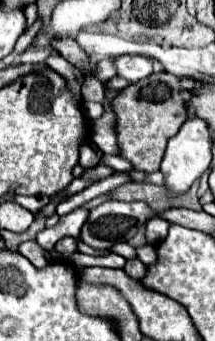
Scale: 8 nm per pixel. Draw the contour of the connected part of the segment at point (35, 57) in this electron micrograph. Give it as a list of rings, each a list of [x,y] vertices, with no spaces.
[[[28,47],[22,55],[20,55],[20,63],[45,63],[46,59],[54,53],[58,53],[56,50],[46,49],[34,49],[34,47]]]

